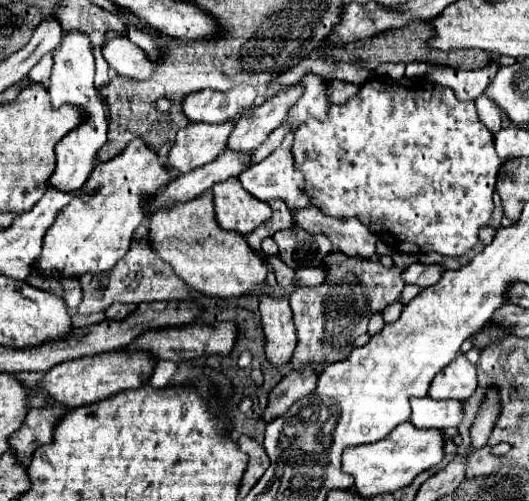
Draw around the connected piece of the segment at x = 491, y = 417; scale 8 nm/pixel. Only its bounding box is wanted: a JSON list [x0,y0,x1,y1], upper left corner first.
[471,393,499,449]

